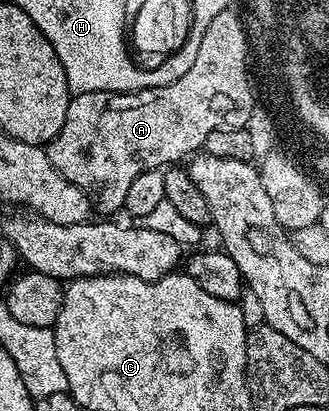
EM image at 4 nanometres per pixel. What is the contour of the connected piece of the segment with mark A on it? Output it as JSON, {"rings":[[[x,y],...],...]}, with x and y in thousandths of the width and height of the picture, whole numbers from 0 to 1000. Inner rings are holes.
{"rings":[[[605,117],[605,134],[581,151],[581,170],[568,170],[568,180],[556,180],[556,190],[520,200],[502,214],[438,214],[419,224],[237,224],[213,241],[204,258],[204,287],[191,297],[179,326],[167,326],[167,336],[143,353],[155,404],[167,404],[167,414],[179,414],[179,423],[191,423],[191,433],[204,433],[204,443],[240,453],[240,462],[252,462],[252,472],[264,472],[286,518],[356,513],[365,518],[377,509],[386,462],[395,457],[398,443],[410,443],[410,433],[422,433],[429,418],[474,409],[498,411],[505,404],[535,401],[541,394],[584,382],[602,365],[620,363],[629,326],[641,326],[641,316],[748,309],[745,282],[757,282],[757,204],[745,204],[745,175],[760,163],[757,122],[690,122],[684,117],[684,136],[653,141],[653,122]]]}

